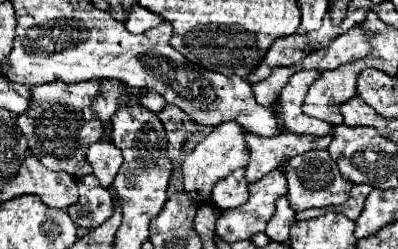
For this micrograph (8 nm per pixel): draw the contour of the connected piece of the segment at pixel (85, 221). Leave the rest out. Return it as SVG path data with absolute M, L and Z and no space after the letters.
M91 174L79 178L77 186L79 186L79 200L71 208L67 208L67 214L79 228L89 230L101 226L113 214L111 194L105 188L99 188L99 182Z

